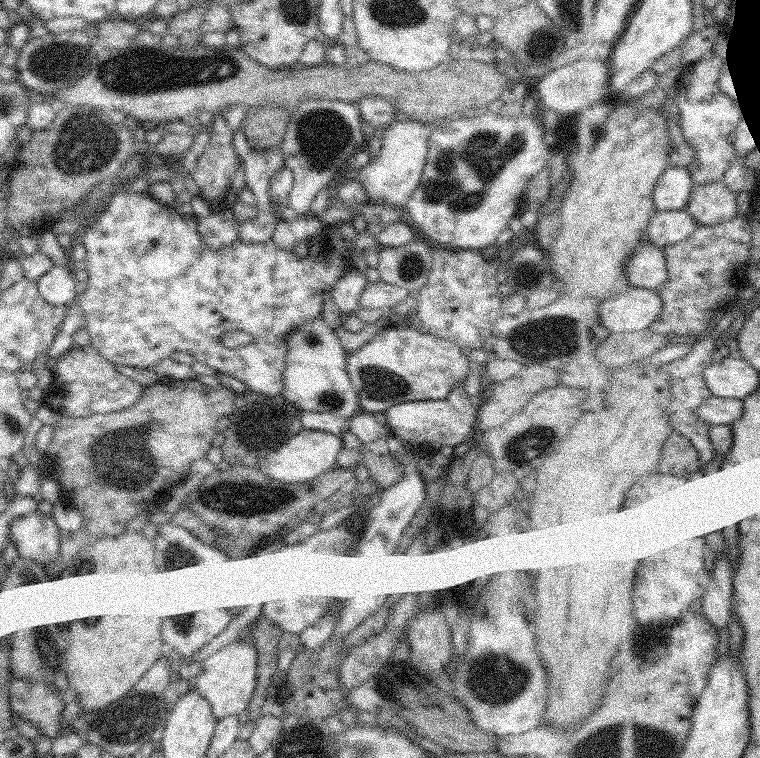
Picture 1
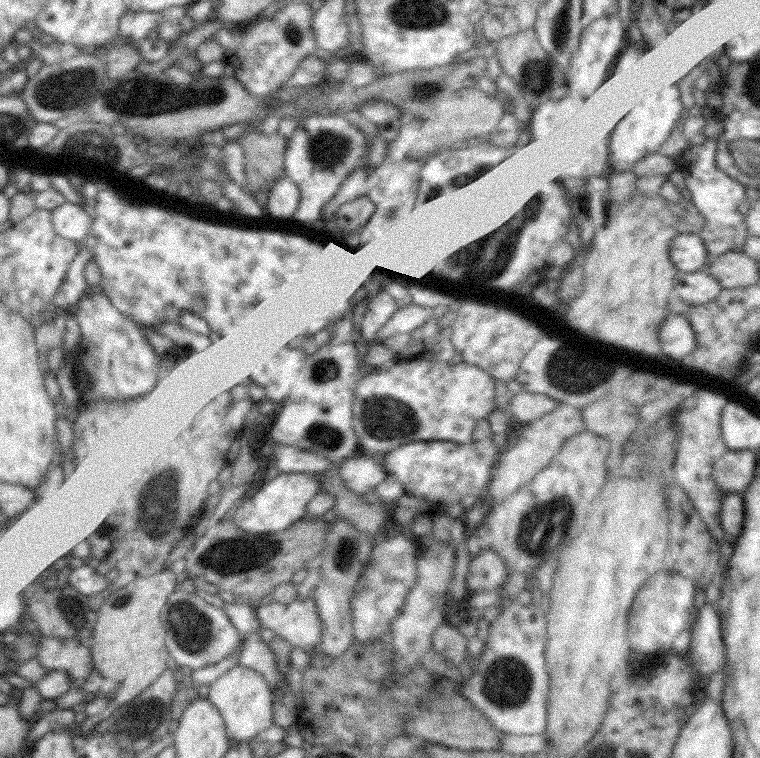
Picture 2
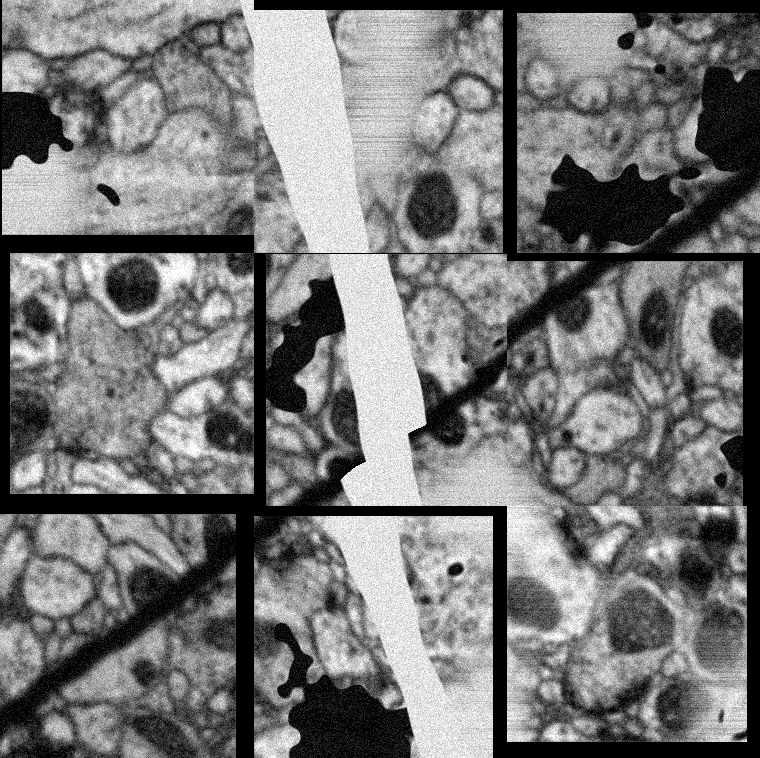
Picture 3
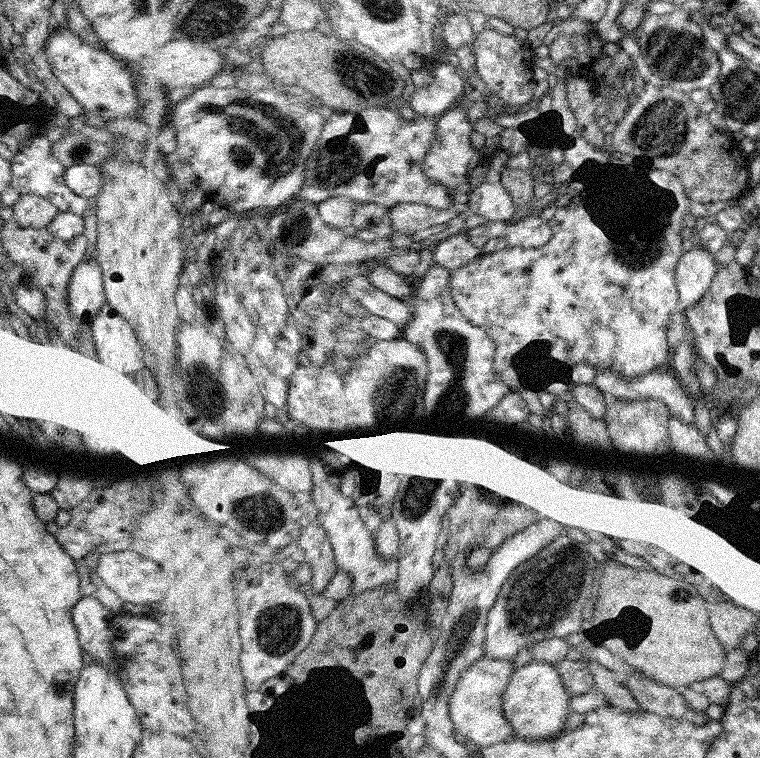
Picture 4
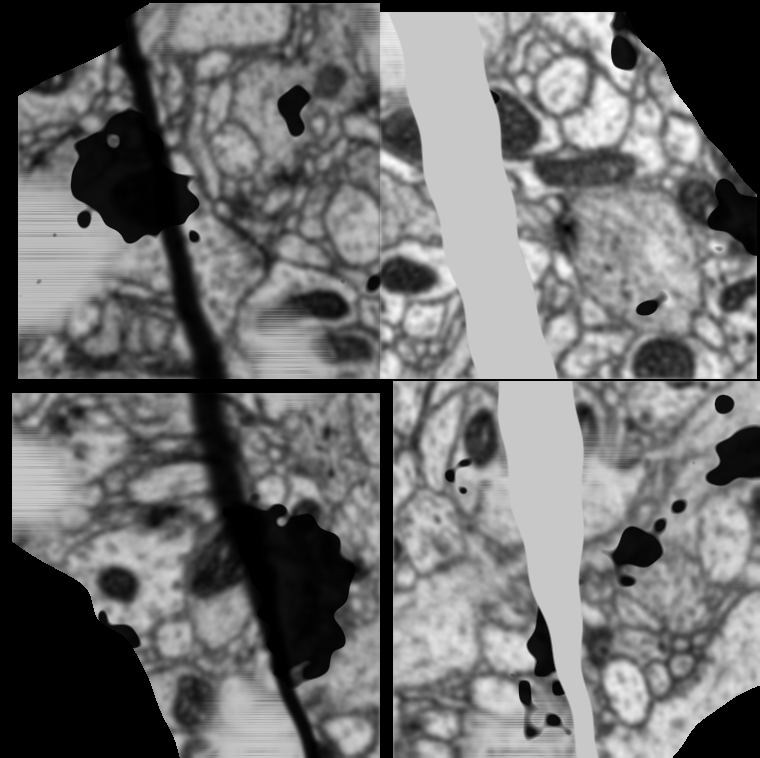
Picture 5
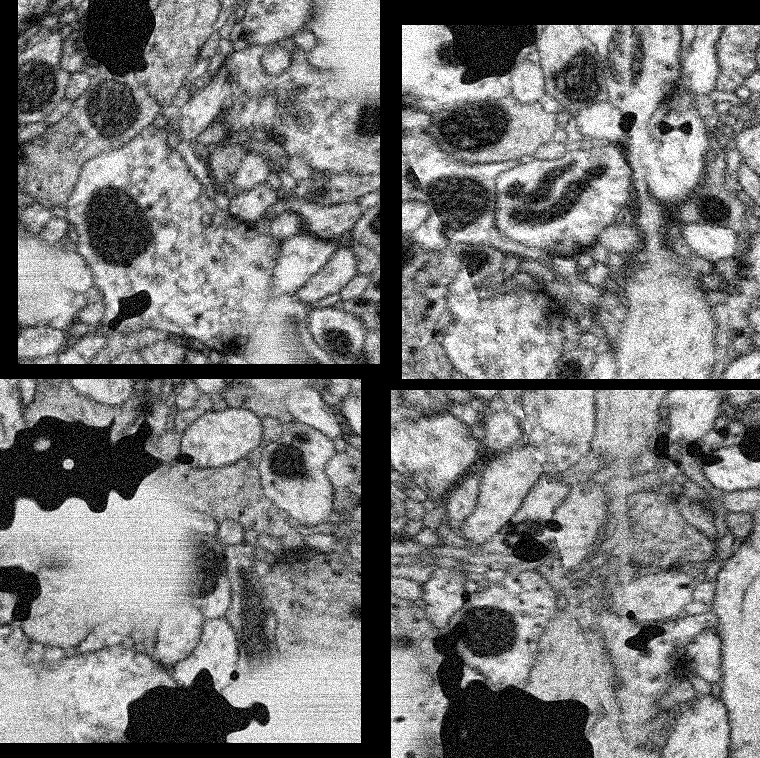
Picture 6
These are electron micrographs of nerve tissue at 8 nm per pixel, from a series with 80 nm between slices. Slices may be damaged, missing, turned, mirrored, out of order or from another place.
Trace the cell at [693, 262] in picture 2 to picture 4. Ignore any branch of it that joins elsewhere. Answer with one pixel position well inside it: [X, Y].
[83, 181]

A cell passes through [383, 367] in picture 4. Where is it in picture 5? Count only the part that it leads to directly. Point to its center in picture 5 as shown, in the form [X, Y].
[368, 415]

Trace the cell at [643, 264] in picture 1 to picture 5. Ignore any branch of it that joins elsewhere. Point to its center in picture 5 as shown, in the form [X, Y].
[499, 695]

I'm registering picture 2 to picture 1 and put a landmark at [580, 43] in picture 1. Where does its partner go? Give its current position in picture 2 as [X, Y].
[569, 84]

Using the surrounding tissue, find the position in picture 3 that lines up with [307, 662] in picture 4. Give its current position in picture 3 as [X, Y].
[100, 326]

